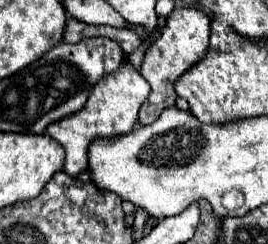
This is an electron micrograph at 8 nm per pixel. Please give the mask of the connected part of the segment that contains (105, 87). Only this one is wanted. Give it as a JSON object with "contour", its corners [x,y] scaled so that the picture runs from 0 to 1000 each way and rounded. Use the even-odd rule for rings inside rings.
{"contour":[[[466,250],[437,291],[422,291],[392,324],[377,324],[369,348],[347,357],[317,439],[295,463],[183,512],[175,553],[190,553],[205,578],[220,578],[250,627],[235,701],[257,725],[287,725],[302,701],[317,701],[332,684],[325,619],[354,570],[414,570],[437,553],[489,545],[511,512],[511,463],[519,463],[526,430],[541,422],[541,406],[556,398],[556,381],[563,381],[556,340],[489,275],[481,250]]]}

